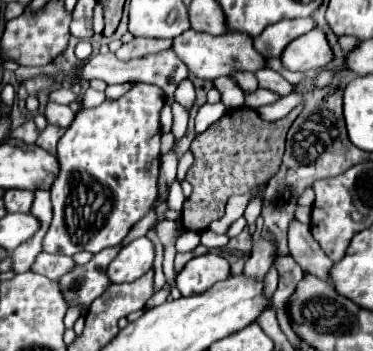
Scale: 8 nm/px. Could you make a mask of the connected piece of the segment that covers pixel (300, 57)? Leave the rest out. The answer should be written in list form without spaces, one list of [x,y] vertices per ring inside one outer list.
[[[314,28],[292,40],[280,56],[282,64],[292,72],[320,70],[326,64],[330,64],[332,58],[332,48],[328,44],[326,34],[320,28]]]

